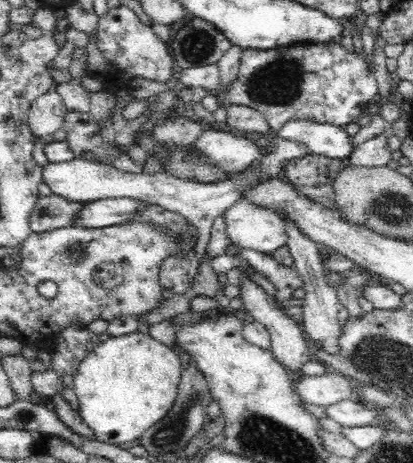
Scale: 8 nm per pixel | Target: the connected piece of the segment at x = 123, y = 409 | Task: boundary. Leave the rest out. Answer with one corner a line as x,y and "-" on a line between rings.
133,332
126,336
110,337
106,342
97,344
80,362
75,376
69,380
79,402
79,416
94,432
94,438
105,444
118,446
133,442
155,422
159,422
174,406
183,370
179,355
174,346
163,345
151,334

